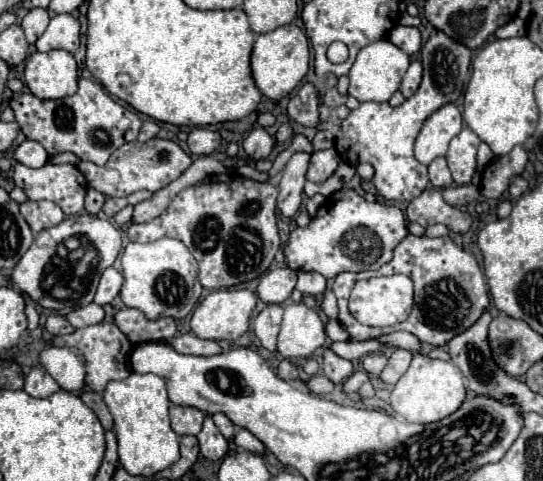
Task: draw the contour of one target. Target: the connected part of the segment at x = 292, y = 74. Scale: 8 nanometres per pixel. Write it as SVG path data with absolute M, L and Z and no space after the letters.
M288 23L256 37L252 51L252 77L262 95L270 99L282 99L298 87L298 83L308 71L308 61L310 61L310 51L308 51L306 33L298 25Z

